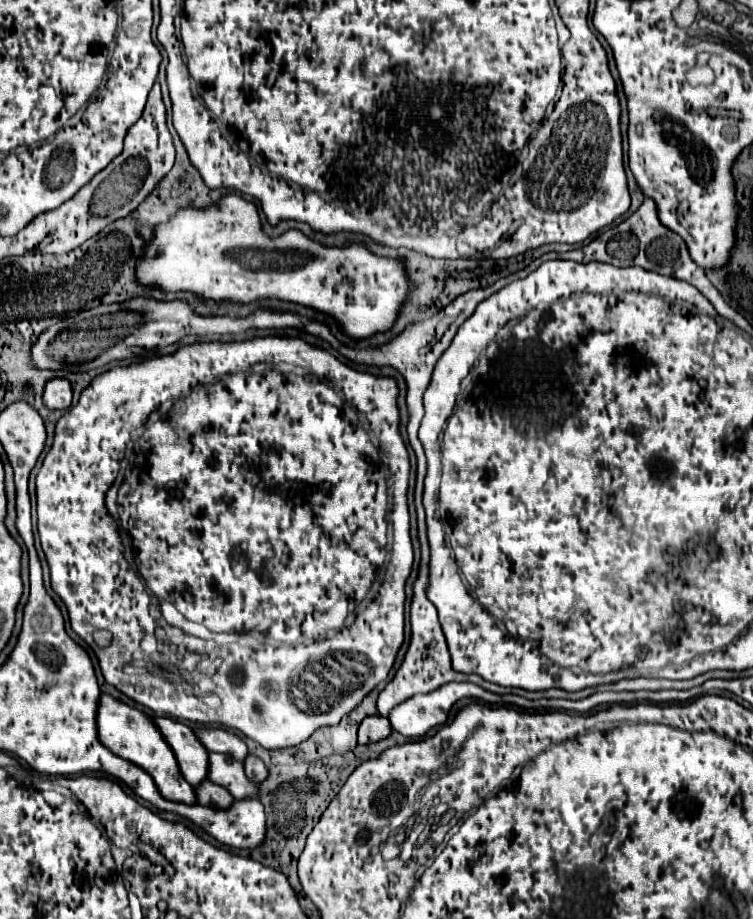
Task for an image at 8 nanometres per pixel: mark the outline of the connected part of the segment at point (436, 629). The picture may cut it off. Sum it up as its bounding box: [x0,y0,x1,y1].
[377,571,491,717]

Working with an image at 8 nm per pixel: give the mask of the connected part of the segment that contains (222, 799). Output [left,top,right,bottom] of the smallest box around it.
[195,781,235,807]

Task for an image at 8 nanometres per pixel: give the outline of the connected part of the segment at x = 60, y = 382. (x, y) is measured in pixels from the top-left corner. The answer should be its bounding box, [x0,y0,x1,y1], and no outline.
[43,377,71,409]

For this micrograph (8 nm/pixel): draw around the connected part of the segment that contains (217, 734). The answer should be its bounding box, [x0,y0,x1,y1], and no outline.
[195,727,247,761]

